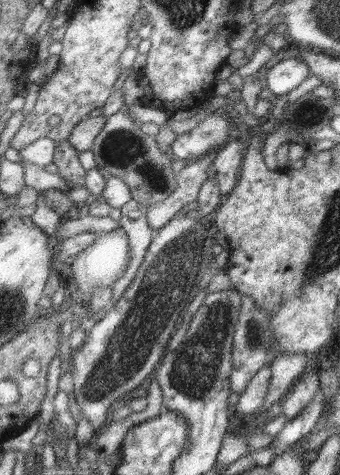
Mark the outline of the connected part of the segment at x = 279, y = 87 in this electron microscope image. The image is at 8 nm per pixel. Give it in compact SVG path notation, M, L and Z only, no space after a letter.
M290 57L267 69L264 73L264 81L268 91L278 96L292 91L308 74L310 69L304 61L300 61L298 57Z

